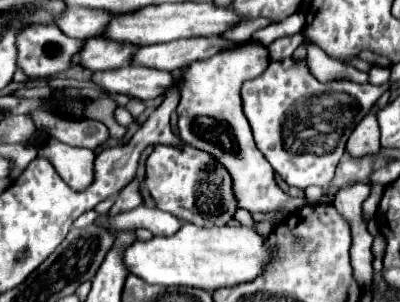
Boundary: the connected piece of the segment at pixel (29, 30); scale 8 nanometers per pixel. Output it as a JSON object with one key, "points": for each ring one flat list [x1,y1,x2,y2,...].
{"points":[[26,24,16,34,17,65,26,76,50,76,72,68,72,56,82,40,64,36,52,24]]}

